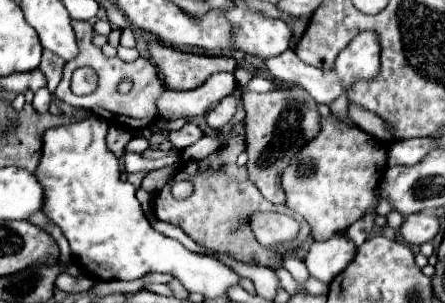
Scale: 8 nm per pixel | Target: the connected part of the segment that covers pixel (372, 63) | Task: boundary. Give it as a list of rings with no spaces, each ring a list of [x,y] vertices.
[[[363,31],[359,33],[343,53],[339,53],[337,61],[335,61],[335,69],[331,71],[323,71],[323,69],[315,69],[311,65],[305,65],[293,49],[287,51],[287,57],[269,57],[265,59],[265,65],[269,69],[269,73],[273,75],[273,79],[281,81],[281,83],[293,83],[303,87],[317,103],[325,103],[329,105],[333,99],[337,99],[341,93],[345,93],[351,87],[351,81],[359,81],[359,79],[371,79],[375,77],[375,73],[379,73],[379,55],[381,55],[381,45],[379,45],[379,35],[375,31]]]

